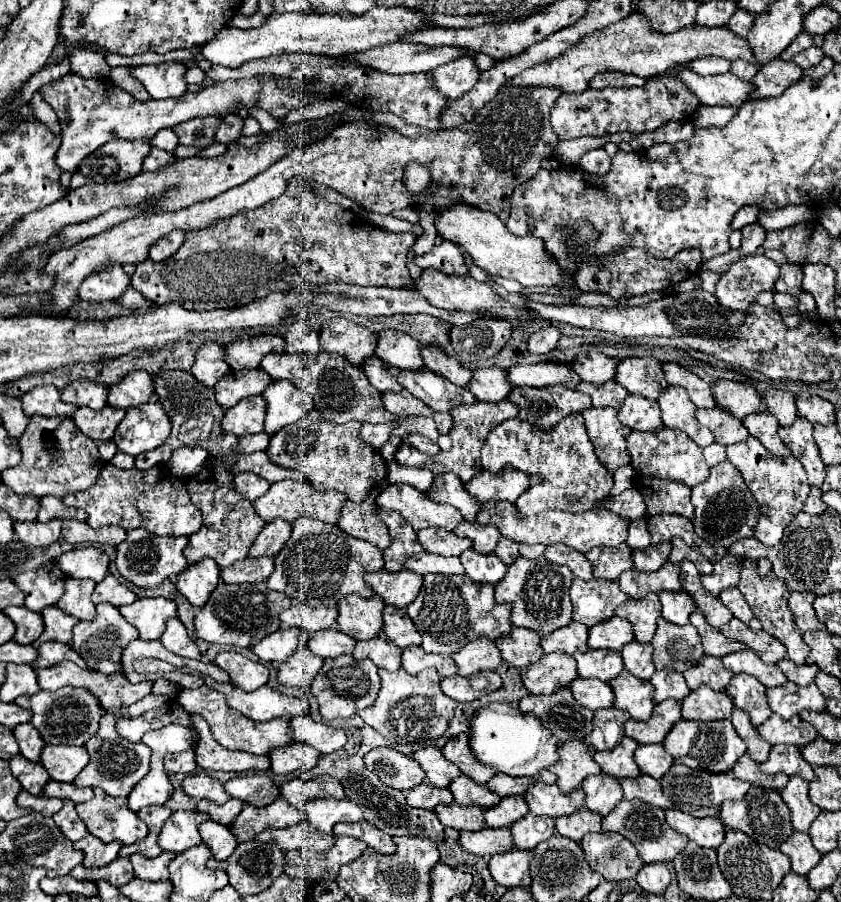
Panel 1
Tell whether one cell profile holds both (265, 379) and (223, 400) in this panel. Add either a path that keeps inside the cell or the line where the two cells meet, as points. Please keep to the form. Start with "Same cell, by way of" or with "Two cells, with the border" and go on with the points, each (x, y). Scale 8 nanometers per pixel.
Same cell, by way of (244, 389)

